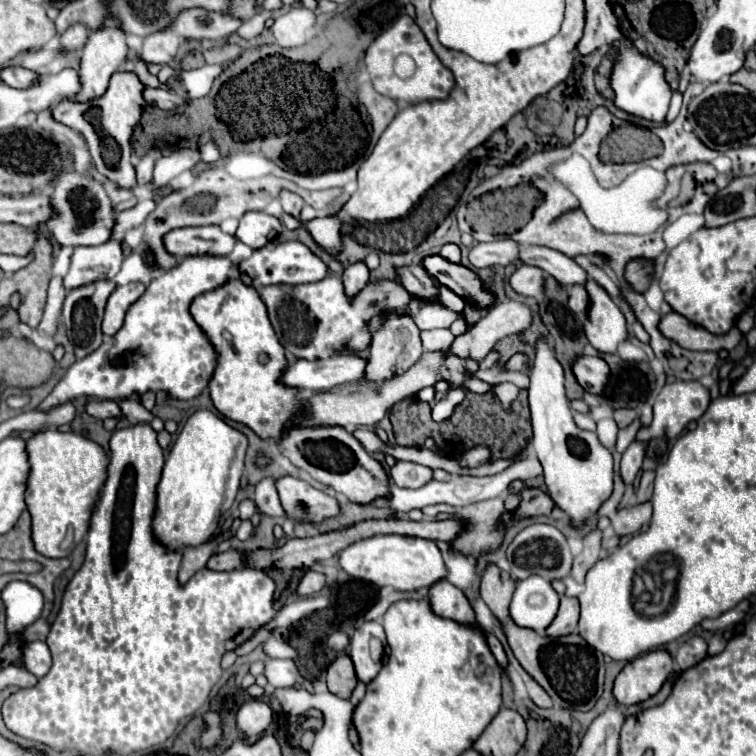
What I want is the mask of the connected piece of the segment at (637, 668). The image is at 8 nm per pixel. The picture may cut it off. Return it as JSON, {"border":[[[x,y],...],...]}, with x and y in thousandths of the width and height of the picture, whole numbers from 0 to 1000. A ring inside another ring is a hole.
{"border":[[[865,860],[831,876],[812,902],[810,918],[815,931],[836,934],[857,926],[876,910],[889,884],[892,876],[878,860]]]}

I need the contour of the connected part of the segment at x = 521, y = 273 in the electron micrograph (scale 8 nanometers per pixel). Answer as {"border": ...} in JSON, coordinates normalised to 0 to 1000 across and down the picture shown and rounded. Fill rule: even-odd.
{"border":[[[690,352],[677,362],[675,376],[690,392],[714,394],[720,389],[720,370],[722,370],[722,360],[717,354]]]}

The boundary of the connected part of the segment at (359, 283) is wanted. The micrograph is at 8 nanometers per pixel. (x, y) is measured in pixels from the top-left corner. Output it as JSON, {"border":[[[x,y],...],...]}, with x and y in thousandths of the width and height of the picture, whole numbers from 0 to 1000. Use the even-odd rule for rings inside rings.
{"border":[[[471,347],[471,349],[463,349],[458,357],[455,357],[455,381],[458,381],[458,389],[460,392],[468,392],[471,386],[476,386],[484,373],[487,373],[487,365],[489,365],[489,357],[484,352],[484,347]]]}

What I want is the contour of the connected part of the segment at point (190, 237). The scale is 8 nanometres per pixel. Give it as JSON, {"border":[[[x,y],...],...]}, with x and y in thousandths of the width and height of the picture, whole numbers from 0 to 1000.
{"border":[[[265,299],[265,302],[235,302],[214,315],[217,328],[238,341],[249,336],[283,336],[302,339],[312,323],[312,315],[296,310],[288,299]]]}

